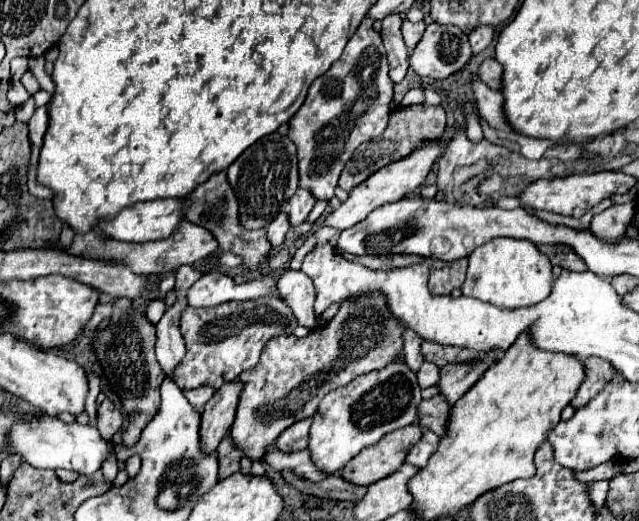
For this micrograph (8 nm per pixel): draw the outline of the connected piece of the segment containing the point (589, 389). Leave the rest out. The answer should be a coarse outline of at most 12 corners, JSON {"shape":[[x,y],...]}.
{"shape":[[585,358],[585,380],[571,400],[585,406],[613,376],[601,358]]}

